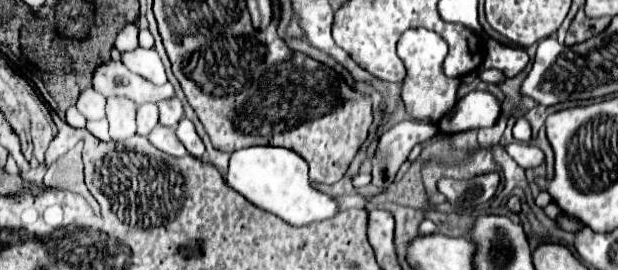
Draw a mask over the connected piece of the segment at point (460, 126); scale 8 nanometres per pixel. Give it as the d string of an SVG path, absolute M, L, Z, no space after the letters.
M474 90L467 93L457 103L457 109L447 113L439 125L443 133L461 133L469 129L493 127L499 115L501 115L499 99L489 91Z

